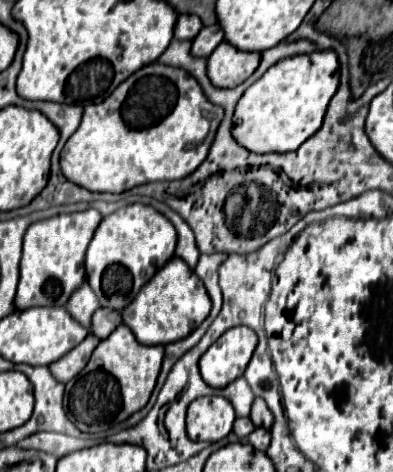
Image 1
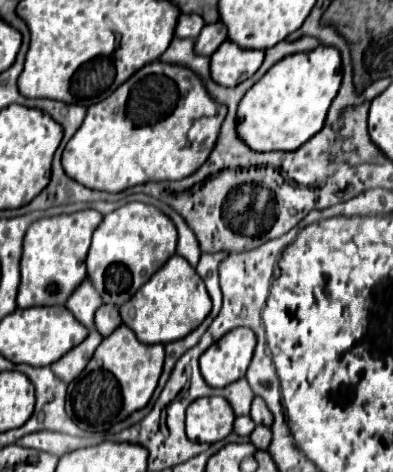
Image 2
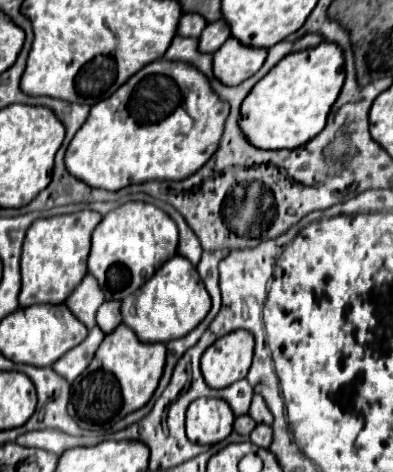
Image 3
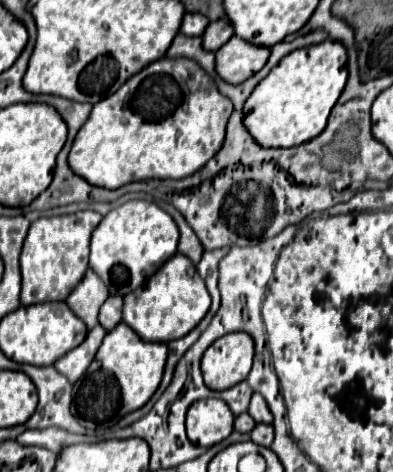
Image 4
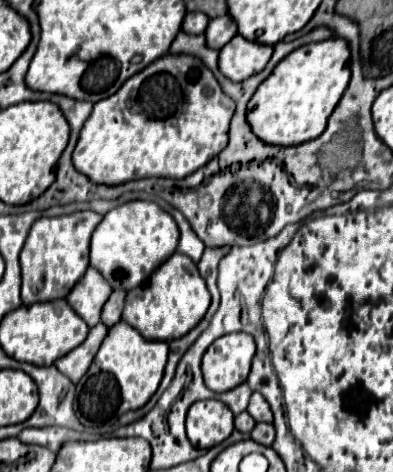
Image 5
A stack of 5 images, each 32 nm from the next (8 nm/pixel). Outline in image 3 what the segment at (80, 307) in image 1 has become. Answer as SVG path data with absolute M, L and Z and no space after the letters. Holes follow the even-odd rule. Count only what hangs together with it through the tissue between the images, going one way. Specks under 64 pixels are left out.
M88 272L84 276L84 280L78 284L78 288L68 296L66 306L74 312L74 316L78 320L84 322L84 326L88 330L92 330L96 326L96 312L100 308L100 304L104 302L104 290L98 284L98 280Z

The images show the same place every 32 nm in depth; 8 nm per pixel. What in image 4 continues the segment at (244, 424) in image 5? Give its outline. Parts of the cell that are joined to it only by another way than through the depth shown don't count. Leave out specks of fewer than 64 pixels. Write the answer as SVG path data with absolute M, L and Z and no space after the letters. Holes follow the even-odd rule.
M240 414L240 416L236 416L236 420L234 420L234 428L238 430L238 432L252 432L252 428L256 426L256 422L252 420L252 416L250 414Z

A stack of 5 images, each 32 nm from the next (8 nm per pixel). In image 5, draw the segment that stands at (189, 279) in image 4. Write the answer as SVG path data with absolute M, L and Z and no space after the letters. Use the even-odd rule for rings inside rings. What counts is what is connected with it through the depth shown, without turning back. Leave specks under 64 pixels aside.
M172 254L144 284L130 290L126 296L126 306L122 320L132 328L138 328L146 340L164 340L170 342L188 334L206 314L210 306L210 292L204 280L198 276L198 268L188 256Z

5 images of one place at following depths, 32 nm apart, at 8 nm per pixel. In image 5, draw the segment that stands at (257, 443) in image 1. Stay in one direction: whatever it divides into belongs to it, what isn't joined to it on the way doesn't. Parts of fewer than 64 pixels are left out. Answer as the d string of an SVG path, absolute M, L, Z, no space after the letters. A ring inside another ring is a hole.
M260 422L254 426L254 430L250 432L252 440L256 440L258 444L264 444L264 446L270 446L274 442L274 426L272 424L266 424L266 422Z

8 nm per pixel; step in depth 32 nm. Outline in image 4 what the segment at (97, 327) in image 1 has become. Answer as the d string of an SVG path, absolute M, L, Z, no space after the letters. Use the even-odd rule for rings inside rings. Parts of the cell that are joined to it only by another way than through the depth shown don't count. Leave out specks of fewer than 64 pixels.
M112 294L100 308L100 324L106 330L112 330L122 318L122 296L120 294Z

